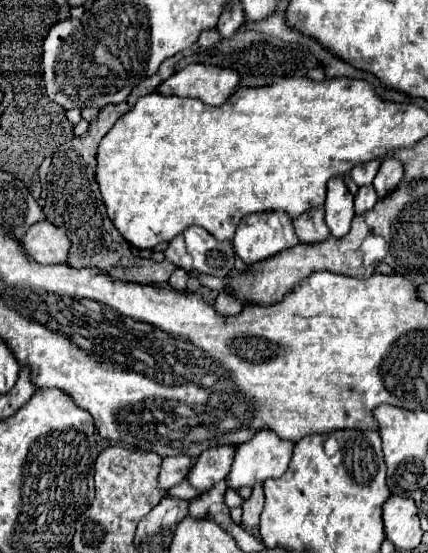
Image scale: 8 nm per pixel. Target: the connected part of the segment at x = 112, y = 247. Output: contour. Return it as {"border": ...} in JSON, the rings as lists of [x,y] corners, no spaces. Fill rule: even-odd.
{"border":[[[158,76],[142,80],[124,102],[102,108],[98,118],[90,122],[88,130],[82,136],[72,138],[70,142],[64,142],[62,146],[58,146],[58,150],[52,156],[52,166],[48,170],[48,194],[46,194],[44,214],[48,222],[58,224],[66,230],[72,242],[70,256],[68,256],[68,266],[72,268],[98,268],[122,282],[134,282],[134,284],[166,284],[170,274],[176,270],[176,266],[172,266],[168,260],[158,264],[154,260],[132,256],[130,244],[118,234],[118,230],[106,216],[102,196],[98,190],[98,182],[94,176],[96,150],[98,150],[102,136],[116,124],[116,120],[124,112],[130,110],[130,106],[134,106],[134,102],[140,96],[156,92],[158,82],[160,82]]]}

